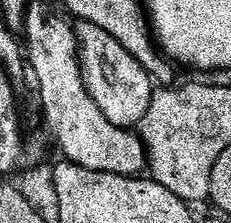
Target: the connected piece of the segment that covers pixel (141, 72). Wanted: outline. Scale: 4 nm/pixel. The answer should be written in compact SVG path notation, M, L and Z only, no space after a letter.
M80 20L75 26L75 37L79 45L79 63L82 69L82 81L86 91L92 97L102 115L115 128L134 130L143 122L149 111L155 92L155 83L148 71L127 49L97 28L91 22Z

